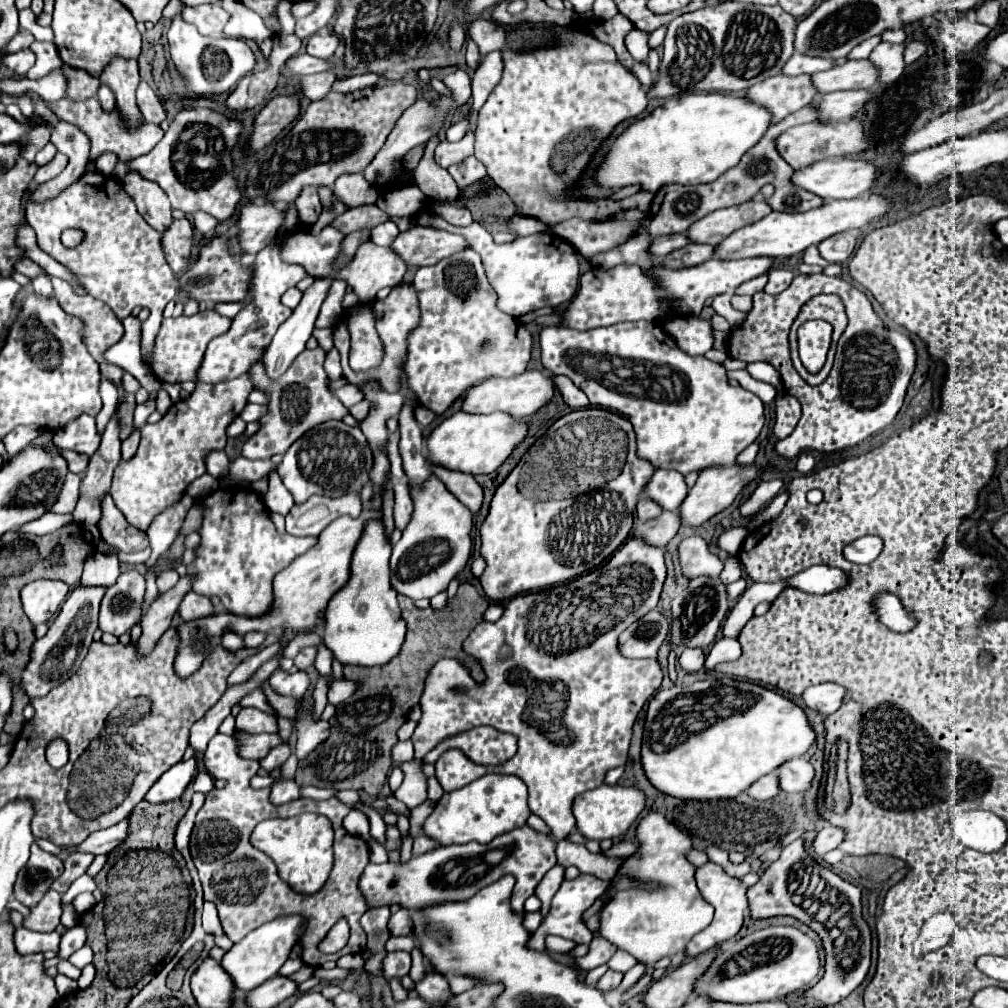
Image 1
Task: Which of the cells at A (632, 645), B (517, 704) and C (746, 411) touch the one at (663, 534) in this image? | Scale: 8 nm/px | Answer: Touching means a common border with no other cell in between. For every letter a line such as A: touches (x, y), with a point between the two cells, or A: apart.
A: apart
B: touches (646, 542)
C: apart

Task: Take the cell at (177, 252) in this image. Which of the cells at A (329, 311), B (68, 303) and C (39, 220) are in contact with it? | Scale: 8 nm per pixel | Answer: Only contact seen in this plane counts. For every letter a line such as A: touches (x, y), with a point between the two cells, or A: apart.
A: apart
B: apart
C: touches (164, 257)

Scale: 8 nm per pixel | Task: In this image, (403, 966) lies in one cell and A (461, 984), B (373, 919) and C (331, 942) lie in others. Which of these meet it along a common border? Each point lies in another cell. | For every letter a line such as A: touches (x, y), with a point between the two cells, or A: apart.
A: apart
B: touches (381, 964)
C: apart

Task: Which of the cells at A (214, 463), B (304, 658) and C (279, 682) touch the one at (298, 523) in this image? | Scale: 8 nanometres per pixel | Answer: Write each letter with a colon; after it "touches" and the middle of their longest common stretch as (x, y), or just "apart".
A: apart
B: apart
C: apart

